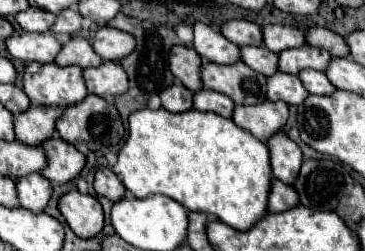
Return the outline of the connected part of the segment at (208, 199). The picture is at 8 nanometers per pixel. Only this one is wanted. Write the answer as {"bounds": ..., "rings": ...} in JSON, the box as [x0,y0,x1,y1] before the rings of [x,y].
{"bounds":[112,109,272,231],"rings":[[[140,109],[130,115],[130,137],[118,153],[118,163],[112,167],[124,187],[138,199],[148,195],[166,195],[188,211],[202,211],[216,215],[222,223],[246,231],[256,225],[268,213],[268,195],[272,183],[270,151],[268,145],[250,137],[232,119],[222,119],[216,113],[198,113],[196,109],[186,113],[170,113],[166,109]]]}

